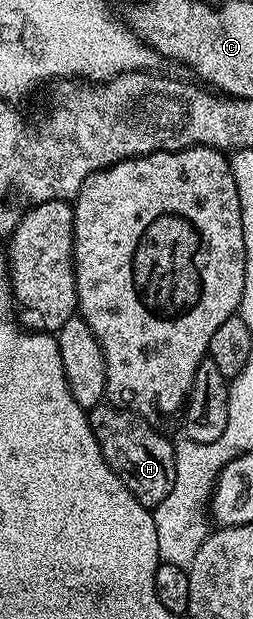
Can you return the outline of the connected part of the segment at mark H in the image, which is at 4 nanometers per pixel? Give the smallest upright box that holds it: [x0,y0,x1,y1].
[87,404,176,508]

